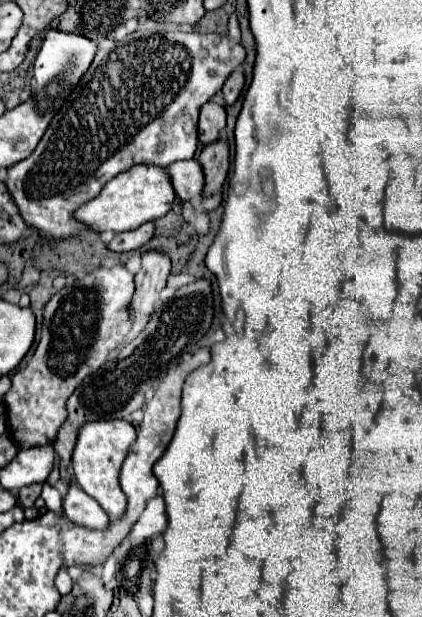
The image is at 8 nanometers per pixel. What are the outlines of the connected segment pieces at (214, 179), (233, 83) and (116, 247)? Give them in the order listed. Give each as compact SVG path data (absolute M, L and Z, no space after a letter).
M218 139L212 145L206 145L198 157L202 171L204 171L204 189L202 197L210 197L222 191L222 183L228 175L230 167L230 155L228 155L228 143L226 139Z
M238 67L238 69L226 79L226 83L224 83L224 87L222 87L222 97L224 97L226 105L232 105L232 103L238 99L242 87L244 87L244 73L242 73L242 67Z
M144 223L132 231L124 231L124 233L114 235L114 239L106 247L116 253L134 251L134 249L140 249L146 241L150 241L152 235L154 235L154 223Z

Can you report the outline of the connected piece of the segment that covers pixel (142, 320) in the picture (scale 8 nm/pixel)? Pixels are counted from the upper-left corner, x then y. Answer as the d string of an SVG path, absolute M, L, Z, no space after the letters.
M152 249L142 255L142 267L136 273L136 293L130 309L136 321L136 331L150 319L154 311L154 301L166 287L168 275L170 275L170 259L164 251Z

